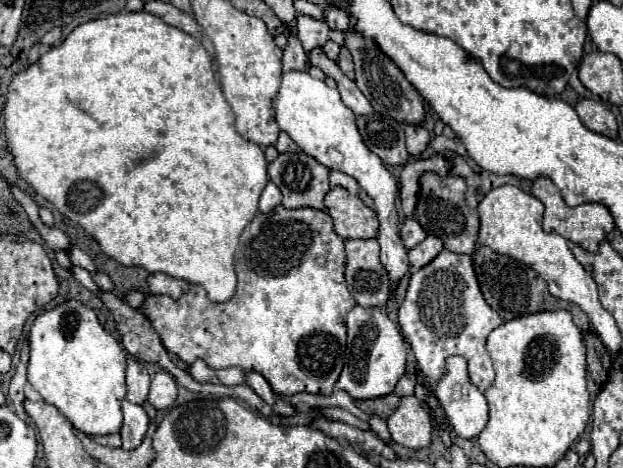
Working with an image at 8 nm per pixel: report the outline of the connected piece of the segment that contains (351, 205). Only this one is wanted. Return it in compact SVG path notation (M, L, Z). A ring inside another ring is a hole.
M332 187L324 197L326 209L334 221L334 231L342 239L372 239L378 231L378 219L372 209L368 209L358 195L350 195L344 187Z

